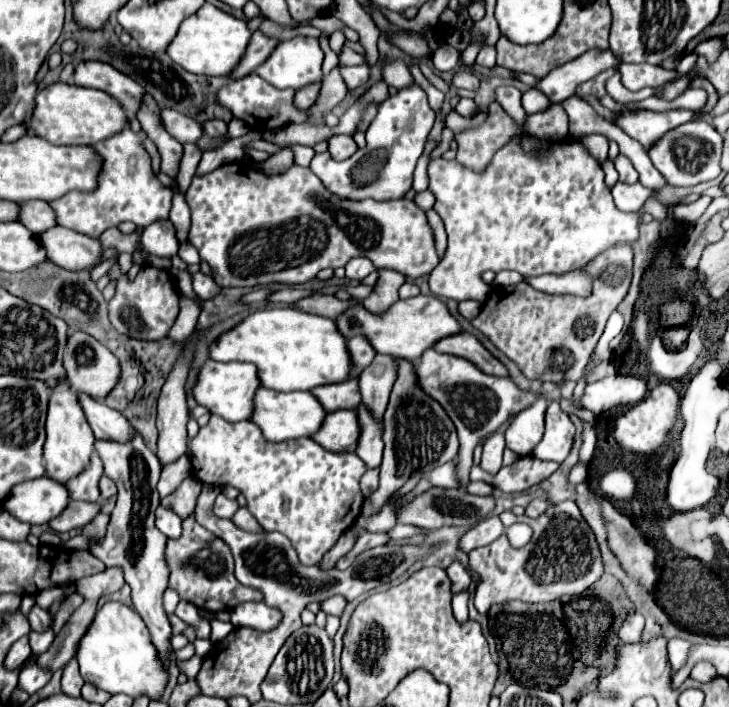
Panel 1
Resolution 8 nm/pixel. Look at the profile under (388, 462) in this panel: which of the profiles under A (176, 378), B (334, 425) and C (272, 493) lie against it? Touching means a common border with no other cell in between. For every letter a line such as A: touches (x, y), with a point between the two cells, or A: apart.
A: apart
B: apart
C: touches (362, 506)

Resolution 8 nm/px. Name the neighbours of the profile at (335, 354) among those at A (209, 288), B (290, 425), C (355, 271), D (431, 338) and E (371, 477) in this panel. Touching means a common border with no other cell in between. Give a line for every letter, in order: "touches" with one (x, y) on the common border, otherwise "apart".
A: apart
B: touches (284, 391)
C: apart
D: touches (339, 331)
E: apart

